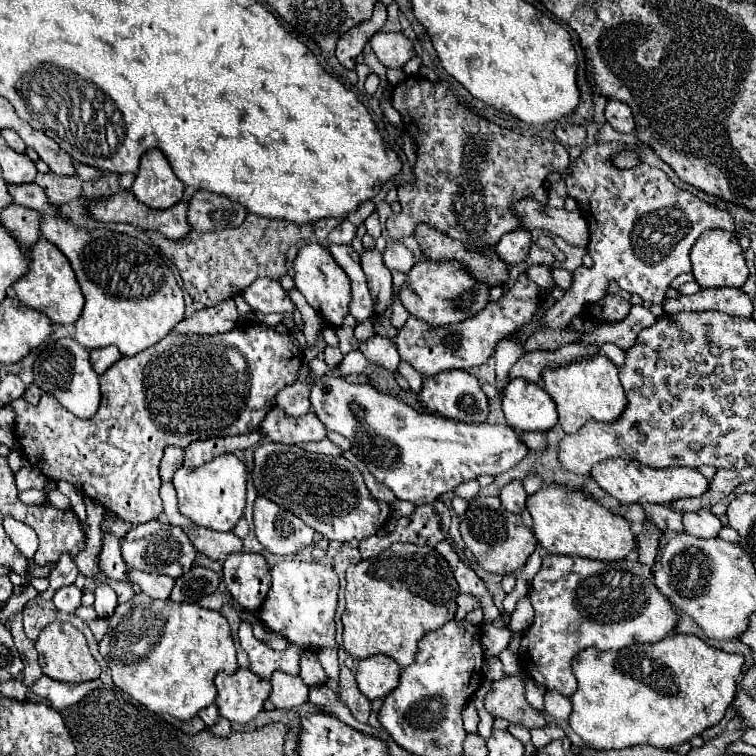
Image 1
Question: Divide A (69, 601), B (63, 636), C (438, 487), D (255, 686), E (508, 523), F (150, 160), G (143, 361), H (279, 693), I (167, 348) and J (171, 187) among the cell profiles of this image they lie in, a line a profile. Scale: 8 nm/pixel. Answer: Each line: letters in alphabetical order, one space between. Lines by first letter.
A
B
C
D
E
F J
G I
H

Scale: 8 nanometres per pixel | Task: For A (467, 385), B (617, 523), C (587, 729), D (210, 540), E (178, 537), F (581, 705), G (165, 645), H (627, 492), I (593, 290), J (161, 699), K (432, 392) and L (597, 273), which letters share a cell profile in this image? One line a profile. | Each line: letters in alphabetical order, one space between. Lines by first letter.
A K
B
C F
D
E
G J
H
I L

